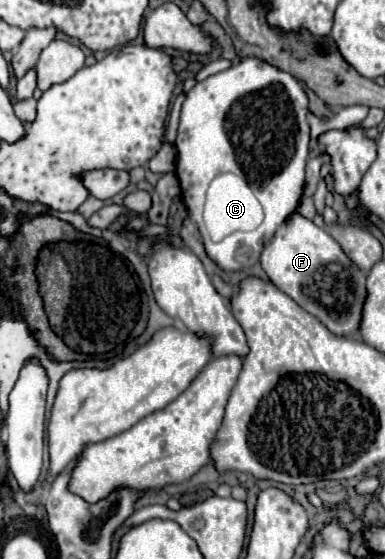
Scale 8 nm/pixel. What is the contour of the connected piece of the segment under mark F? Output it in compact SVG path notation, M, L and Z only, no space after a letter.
M294 212L274 234L270 242L264 244L264 250L260 254L260 264L268 278L284 292L288 294L298 306L302 306L306 312L316 316L330 332L338 336L354 336L358 334L358 322L362 304L366 298L366 272L356 268L356 264L344 254L340 244L322 228L318 228L312 220L304 218L300 212Z

